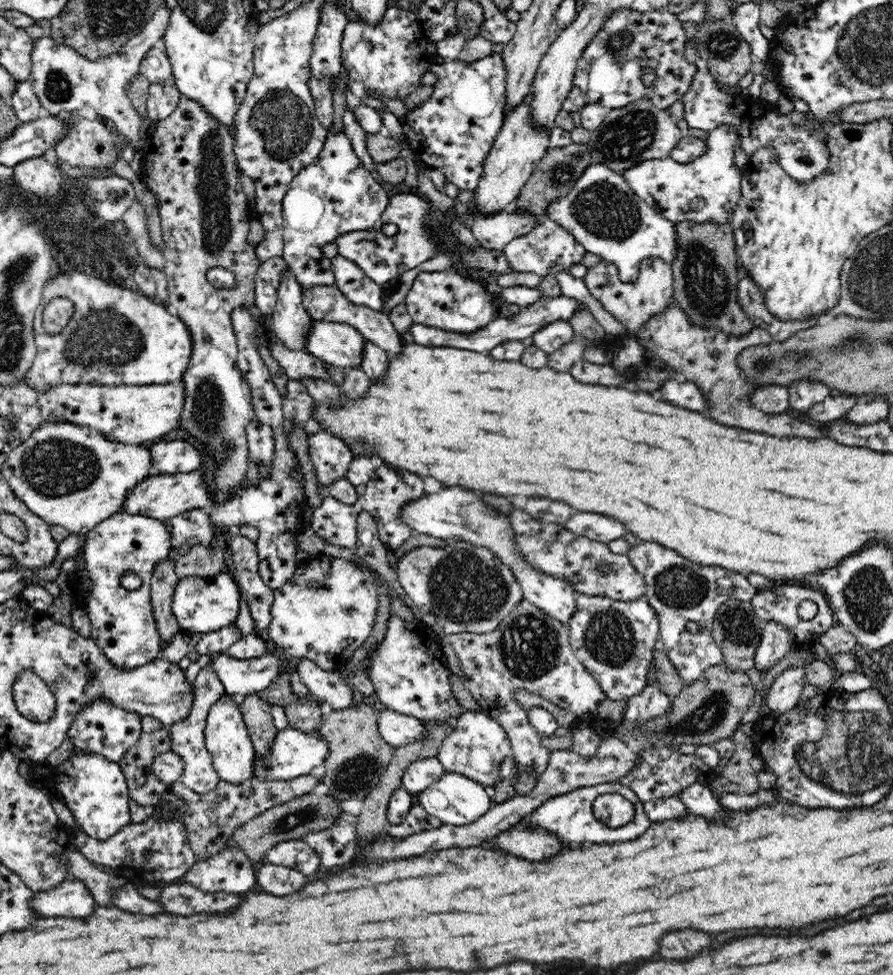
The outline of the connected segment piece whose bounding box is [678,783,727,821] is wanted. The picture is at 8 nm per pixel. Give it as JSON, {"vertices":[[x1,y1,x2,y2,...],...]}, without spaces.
{"vertices":[[700,783,686,788,678,798,688,808,689,813,702,816,708,821,720,821,727,814,727,810,719,804,708,786]]}

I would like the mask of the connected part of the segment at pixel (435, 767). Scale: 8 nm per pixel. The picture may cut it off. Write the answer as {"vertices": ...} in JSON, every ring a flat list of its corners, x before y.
{"vertices":[[428,756,422,760,415,760,404,772,401,787,417,796,440,780,445,773,445,768,437,757]]}

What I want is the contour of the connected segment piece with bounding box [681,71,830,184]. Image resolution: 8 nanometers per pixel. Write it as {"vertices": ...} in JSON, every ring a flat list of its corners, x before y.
{"vertices":[[696,71,690,90,681,99,684,105,683,119,690,128,709,132,720,124,727,124,736,129,741,148,750,157,758,148,771,148,776,154,784,172,800,184,812,182,816,176,824,174,830,164,830,153,824,142,800,125,788,121,788,115,778,113,775,102,765,101,752,96,726,94,718,88,717,79,712,73]]}

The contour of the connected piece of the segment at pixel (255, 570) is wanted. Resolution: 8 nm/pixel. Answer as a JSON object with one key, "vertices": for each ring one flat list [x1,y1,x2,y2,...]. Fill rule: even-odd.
{"vertices":[[232,536,225,543,228,553,232,556,233,564,235,565,235,573,238,577,239,590,244,597,245,607,247,607,252,615,253,633,262,638,262,634,268,630,272,621,272,602,274,600,274,591,262,581,259,574,259,560,257,544,245,536]]}

